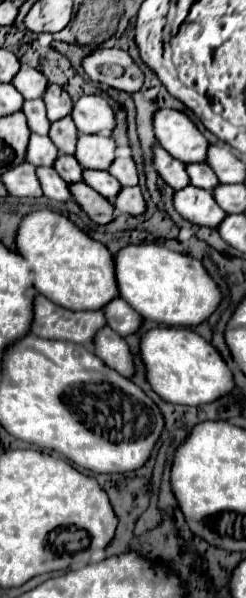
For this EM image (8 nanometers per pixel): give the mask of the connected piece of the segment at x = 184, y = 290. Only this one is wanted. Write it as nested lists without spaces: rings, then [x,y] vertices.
[[[129,244],[129,246],[113,252],[113,266],[115,266],[119,298],[123,298],[133,310],[139,312],[139,316],[143,316],[147,320],[155,320],[165,326],[197,326],[203,320],[207,320],[221,302],[221,292],[219,292],[217,284],[213,282],[213,278],[205,272],[203,264],[187,254],[171,252],[165,246]]]

